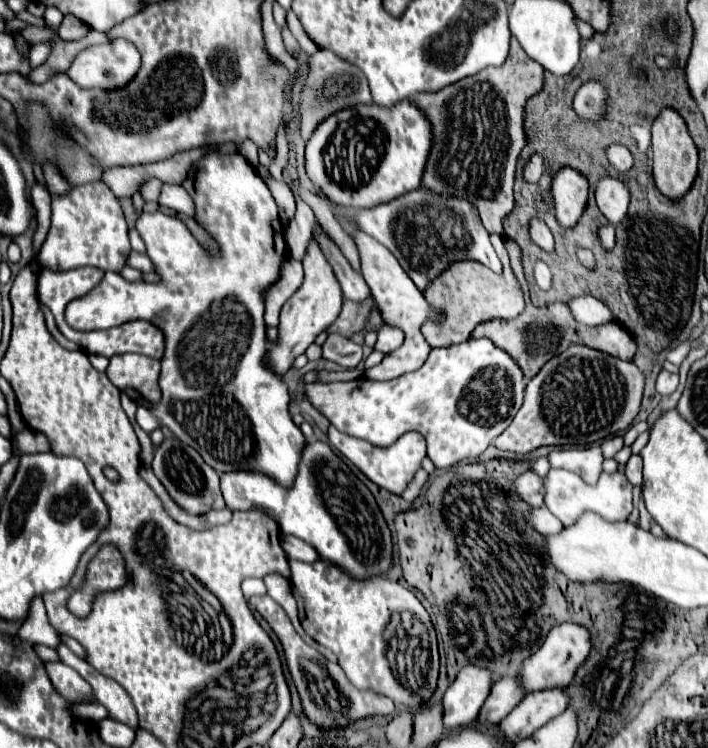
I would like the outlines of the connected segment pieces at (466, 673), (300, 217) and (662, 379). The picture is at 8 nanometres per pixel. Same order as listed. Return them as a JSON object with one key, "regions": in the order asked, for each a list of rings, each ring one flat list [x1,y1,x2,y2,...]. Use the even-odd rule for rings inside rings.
{"regions":[[[465,665,455,681,445,691,445,729,457,729,471,725,491,693,493,673,491,669]],[[297,201,297,215,291,221,287,235,285,235,287,237,287,251,293,259,297,259,297,261,303,259,312,237,313,225,315,225,315,214,311,207,305,201]],[[661,371,657,377,657,391,661,395,671,395,679,385,679,375,669,373,669,371]]]}

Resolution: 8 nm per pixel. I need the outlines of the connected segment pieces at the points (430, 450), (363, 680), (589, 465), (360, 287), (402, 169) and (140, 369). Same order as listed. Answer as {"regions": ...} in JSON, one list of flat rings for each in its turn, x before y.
{"regions":[[[481,337,467,339,459,345,431,349,421,369,405,373,393,381,371,381,367,377,359,377,347,383,307,383,303,387,303,395,341,433,365,439,377,447,393,445,407,431,421,433,427,441,427,457,437,469,445,469,463,459,479,457,489,443,511,425,523,405,525,385,527,379,515,359,501,351,491,339]],[[319,559,315,563,305,561,289,561,291,565,291,589,293,597,299,605,299,619,303,629,321,645,329,647,337,659,349,681,359,689,371,689,383,695,389,695,397,703,401,703,401,683,391,673,389,661,385,657,387,645,383,645,383,629,389,625,393,613,410,611,429,631,429,671,431,675,431,693,437,685,439,675,439,653,435,629,429,621,427,611,419,603,419,599,407,587,387,579,387,577,369,577,369,579,353,579,349,573,341,571,327,559]],[[565,445,551,451,547,455,547,459,549,459,549,465,553,469,573,471,573,473,577,473,589,485,597,483,597,479,601,475,603,455,601,455,599,445,587,448,579,447,579,449,578,445]],[[317,229,317,237,321,239,321,247,325,247,325,255,329,255,329,263,331,263,333,269,335,269,335,275,337,275,337,281,339,281,339,285,341,285,341,289,343,289,345,299,357,301,357,303,369,299,369,297,371,297,371,291,369,291,369,287,367,287,363,275,361,275,361,273,355,273,355,271,349,267,347,259,345,259,343,253,337,249,337,245,335,245,327,235,323,235,319,229]],[[411,99,393,107,355,105,329,115,315,127,307,141,305,167,315,187,337,205,369,209,417,189,431,147,433,127]],[[113,355,107,367,107,377,115,387,133,387,137,389,147,401,159,399,159,361,149,359,145,355]]]}

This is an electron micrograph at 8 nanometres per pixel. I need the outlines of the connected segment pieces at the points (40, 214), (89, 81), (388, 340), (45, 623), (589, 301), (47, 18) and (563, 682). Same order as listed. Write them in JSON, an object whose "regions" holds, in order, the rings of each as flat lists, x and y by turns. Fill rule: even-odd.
{"regions":[[[35,181,31,187,31,199,37,209,37,231,35,231,33,243,35,243,35,249,39,249,51,225,51,195,39,181]],[[113,39,107,45,95,45,95,47,83,49,75,57,75,61,71,63,67,75,81,89,95,89,97,87,103,91,113,91,113,89,127,87,133,81,133,77,137,75,139,67,141,67,141,57,139,57,139,51,133,47,133,43,129,43,125,39]],[[385,325,379,329,379,339,375,343,375,349,381,351,381,353,391,353,395,351,397,347,403,345,403,331,399,327,391,327,391,325]],[[35,597,31,601,29,617,17,632,19,639,29,641,33,644,49,645,49,647,57,647,61,645,61,633,56,631,49,623,45,605,41,597],[43,611,43,613,39,613],[35,625,35,627,31,627]],[[581,295,581,297,575,297,568,303,573,317,583,323,583,325,605,325,605,323,611,323,615,321,611,309,595,299,593,295]],[[47,7,45,15,43,15,43,21,49,29,59,29,59,25,63,21,63,15,61,15,61,11,57,11,57,7]],[[561,623,549,631,539,651,533,653,529,659,525,659,519,671,519,681,527,693,541,691,541,687,569,687,577,669,589,657,589,651,591,651,591,633,587,631,587,627,575,623]]]}

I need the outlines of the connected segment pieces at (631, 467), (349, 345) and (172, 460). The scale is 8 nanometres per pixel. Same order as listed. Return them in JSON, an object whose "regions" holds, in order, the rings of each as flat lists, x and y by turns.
{"regions":[[[631,455,631,459,627,461,627,467,625,467,625,477,629,479,631,485,641,485,641,457,639,455]],[[331,333,323,343,323,359,329,359,345,369,353,369,361,361,361,345,343,335]],[[165,437,165,441,155,449,153,471,159,477,159,481,165,485,169,495,175,499,175,503,179,507,183,507,187,513,201,515,205,511,225,507,223,495,221,495,221,489,219,489,217,471,213,467,209,467,193,447,181,443,179,439]]]}

